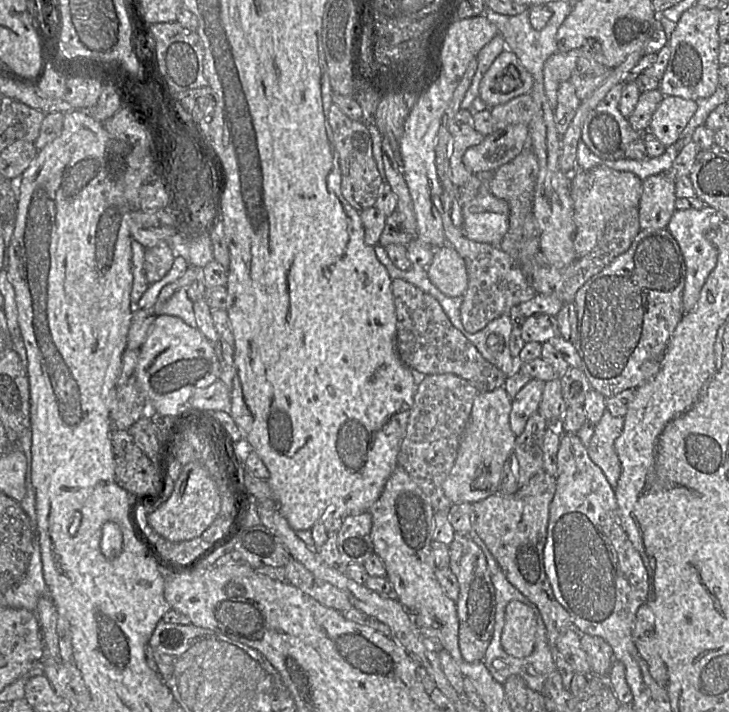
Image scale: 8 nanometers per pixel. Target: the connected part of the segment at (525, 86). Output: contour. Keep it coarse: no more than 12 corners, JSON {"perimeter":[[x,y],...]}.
{"perimeter":[[505,49],[483,75],[479,99],[490,109],[528,94],[533,75]]}

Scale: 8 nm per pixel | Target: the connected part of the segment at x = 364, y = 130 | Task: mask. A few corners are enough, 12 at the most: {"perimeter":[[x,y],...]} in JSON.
{"perimeter":[[334,103],[328,122],[343,197],[373,207],[384,180],[363,121]]}

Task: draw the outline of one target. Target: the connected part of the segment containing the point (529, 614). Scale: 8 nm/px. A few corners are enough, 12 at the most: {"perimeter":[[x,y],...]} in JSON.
{"perimeter":[[519,601],[505,607],[501,645],[515,658],[534,648],[536,618]]}

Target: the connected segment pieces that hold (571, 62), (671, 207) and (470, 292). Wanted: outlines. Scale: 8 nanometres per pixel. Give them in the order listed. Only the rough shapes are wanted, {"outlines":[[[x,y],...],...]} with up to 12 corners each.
{"outlines":[[[581,47],[544,63],[544,91],[553,111],[557,90],[570,81]],[[644,179],[641,229],[667,228],[676,211],[674,181]],[[452,232],[467,269],[466,333],[536,294],[498,246]]]}

